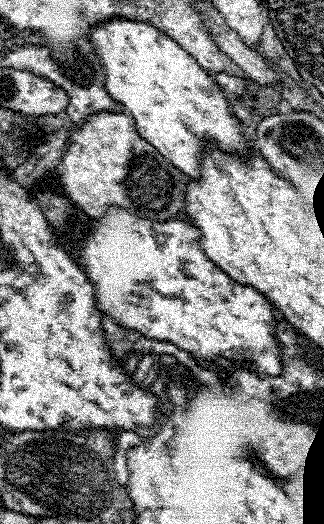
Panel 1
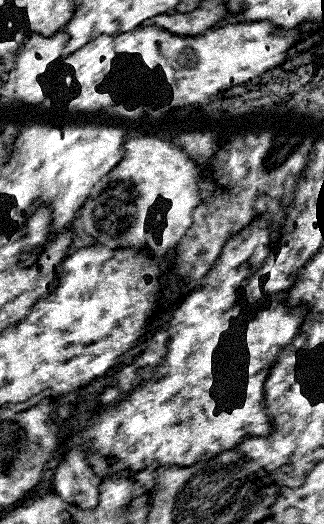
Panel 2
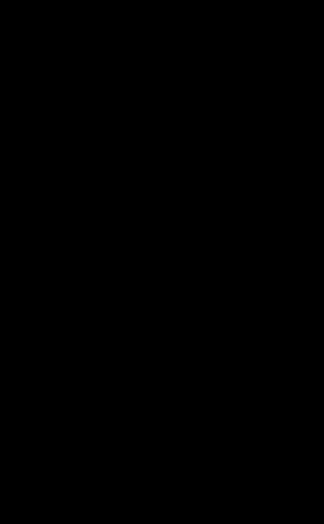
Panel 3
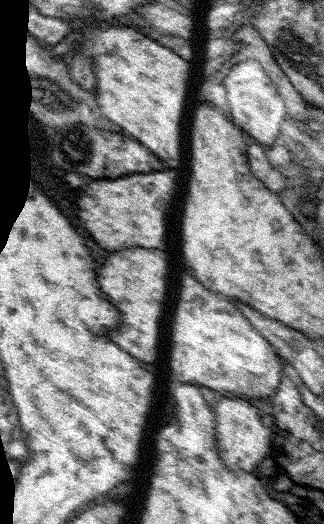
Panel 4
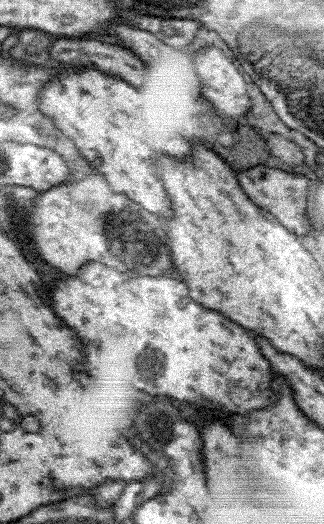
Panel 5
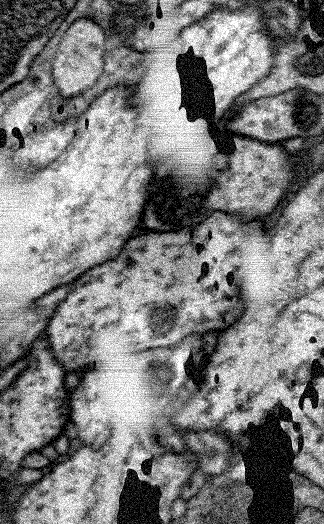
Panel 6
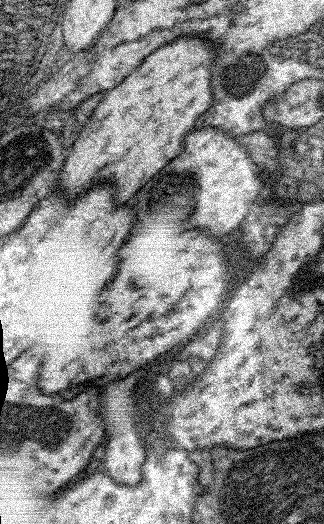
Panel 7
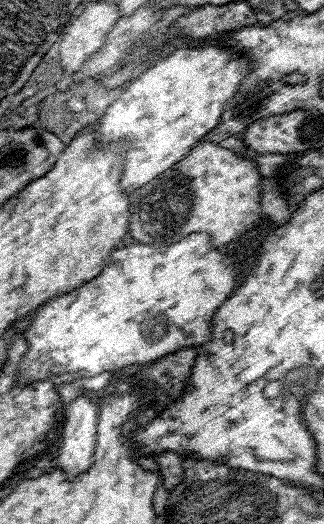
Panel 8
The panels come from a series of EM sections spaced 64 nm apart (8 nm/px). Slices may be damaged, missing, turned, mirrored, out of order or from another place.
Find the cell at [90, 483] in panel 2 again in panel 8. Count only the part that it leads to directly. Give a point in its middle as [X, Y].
[75, 456]

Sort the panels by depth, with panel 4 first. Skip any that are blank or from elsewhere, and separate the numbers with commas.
4, 6, 5, 8, 1, 7, 2

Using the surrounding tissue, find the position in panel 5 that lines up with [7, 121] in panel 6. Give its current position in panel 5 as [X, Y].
[301, 160]

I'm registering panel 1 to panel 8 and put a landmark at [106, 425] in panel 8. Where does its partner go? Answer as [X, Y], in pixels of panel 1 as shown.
[181, 400]

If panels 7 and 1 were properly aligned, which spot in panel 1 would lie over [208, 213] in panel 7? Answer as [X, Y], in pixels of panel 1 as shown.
[116, 201]

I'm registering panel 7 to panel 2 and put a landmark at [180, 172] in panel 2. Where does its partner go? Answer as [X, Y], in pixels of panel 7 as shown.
[232, 168]

